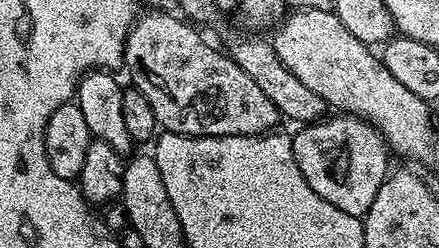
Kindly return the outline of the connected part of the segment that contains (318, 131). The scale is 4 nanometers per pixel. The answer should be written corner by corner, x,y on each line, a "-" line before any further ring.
337,113
332,117
302,126
298,130
301,132
292,136
295,161
299,165
299,173
307,177
307,185
311,185
311,189
315,189
315,193
319,193
323,201
331,201
331,205
335,205
335,209
343,209
343,213
364,217
371,209
371,201
375,201
375,193
379,193
383,181
390,174
389,145
370,123
356,115

